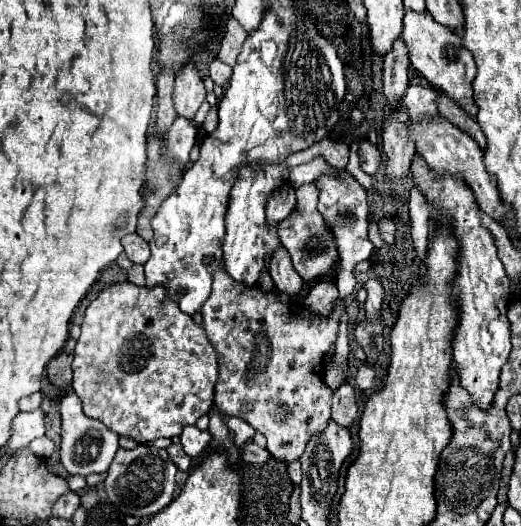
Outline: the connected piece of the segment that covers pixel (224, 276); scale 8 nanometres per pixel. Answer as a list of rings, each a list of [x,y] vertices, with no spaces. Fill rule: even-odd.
[[[224,266],[214,270],[212,294],[202,306],[204,330],[214,342],[220,356],[220,378],[216,384],[214,404],[218,412],[226,416],[244,418],[254,430],[262,432],[268,438],[268,452],[284,462],[298,460],[304,452],[308,438],[322,432],[330,420],[330,400],[332,390],[322,382],[324,376],[324,354],[336,344],[338,326],[346,314],[344,300],[336,300],[330,316],[318,316],[303,308],[294,311],[290,304],[284,304],[276,290],[264,292],[258,284],[248,286],[236,282]]]

